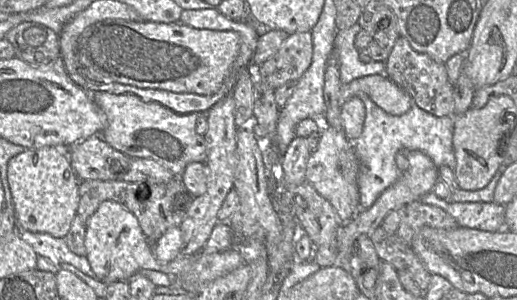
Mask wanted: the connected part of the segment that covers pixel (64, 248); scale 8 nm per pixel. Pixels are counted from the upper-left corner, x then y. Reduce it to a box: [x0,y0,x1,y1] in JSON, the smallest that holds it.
[17,228,97,279]

